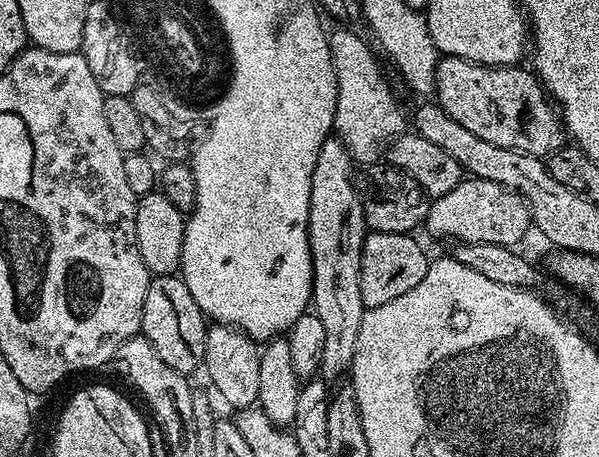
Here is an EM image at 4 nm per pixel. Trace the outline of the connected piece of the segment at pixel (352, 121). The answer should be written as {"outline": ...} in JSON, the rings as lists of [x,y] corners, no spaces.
{"outline":[[[336,30],[329,33],[326,40],[328,60],[336,76],[338,94],[334,96],[332,106],[333,131],[337,139],[346,146],[347,152],[355,165],[371,166],[379,163],[383,157],[388,143],[401,135],[407,127],[403,112],[396,106],[394,96],[387,84],[382,79],[378,62],[365,40],[350,30]]]}

